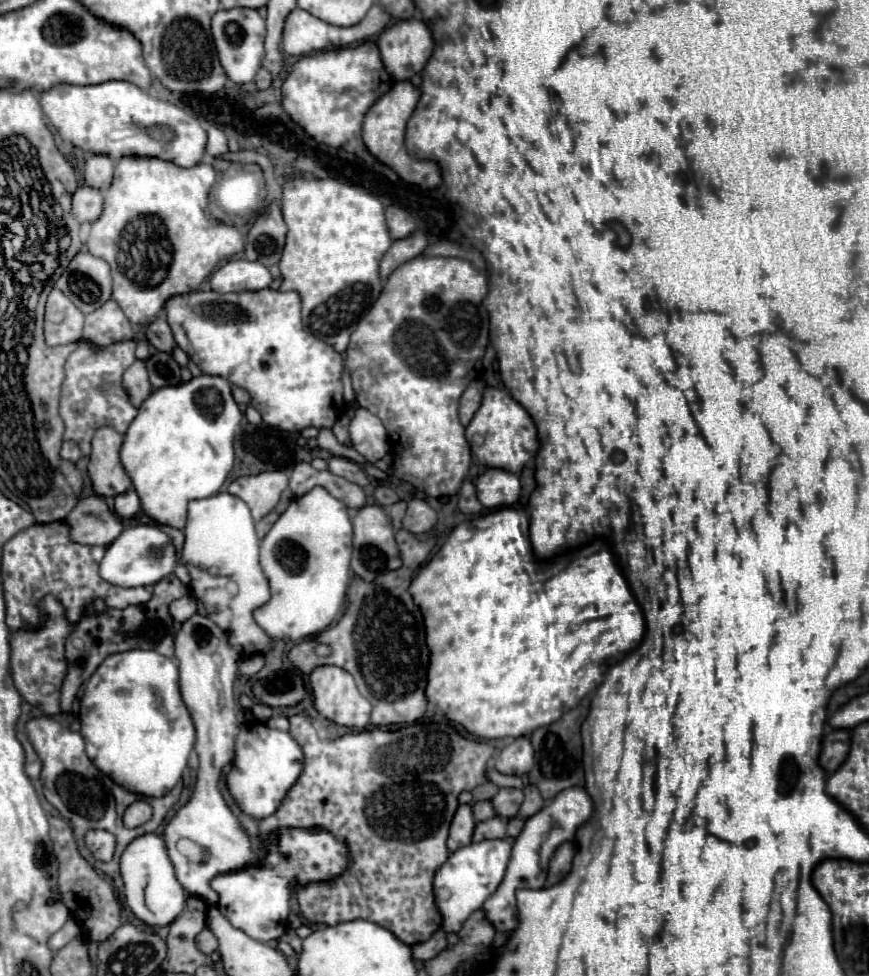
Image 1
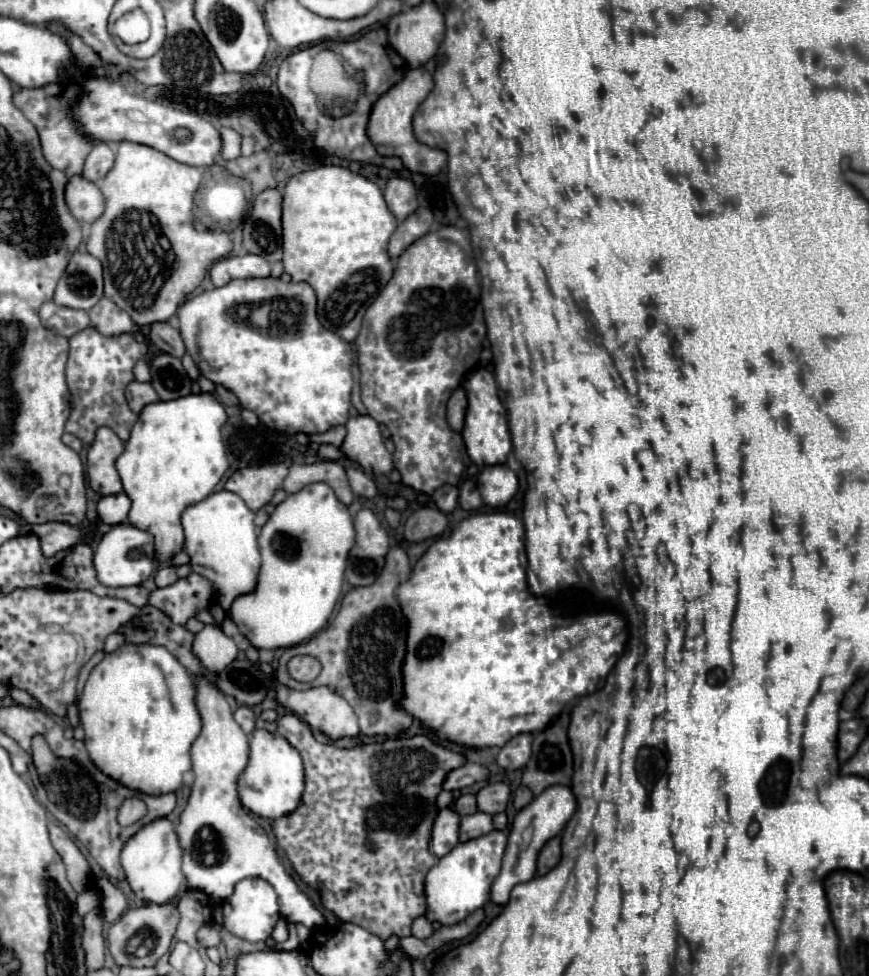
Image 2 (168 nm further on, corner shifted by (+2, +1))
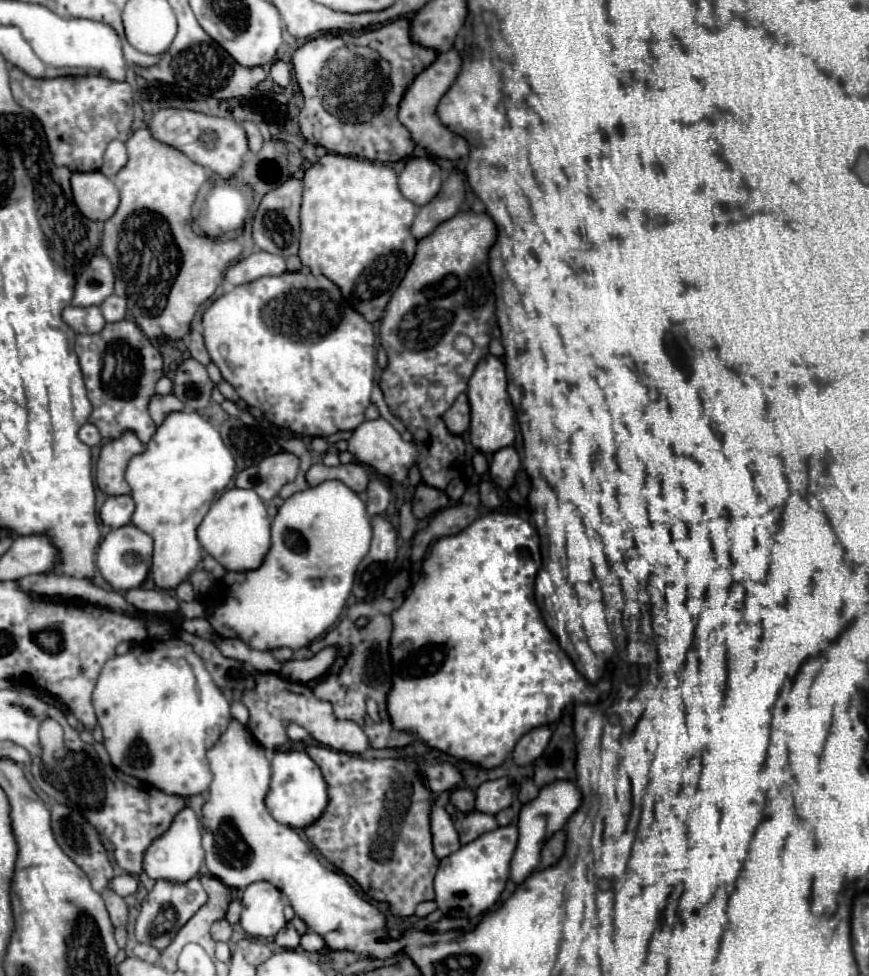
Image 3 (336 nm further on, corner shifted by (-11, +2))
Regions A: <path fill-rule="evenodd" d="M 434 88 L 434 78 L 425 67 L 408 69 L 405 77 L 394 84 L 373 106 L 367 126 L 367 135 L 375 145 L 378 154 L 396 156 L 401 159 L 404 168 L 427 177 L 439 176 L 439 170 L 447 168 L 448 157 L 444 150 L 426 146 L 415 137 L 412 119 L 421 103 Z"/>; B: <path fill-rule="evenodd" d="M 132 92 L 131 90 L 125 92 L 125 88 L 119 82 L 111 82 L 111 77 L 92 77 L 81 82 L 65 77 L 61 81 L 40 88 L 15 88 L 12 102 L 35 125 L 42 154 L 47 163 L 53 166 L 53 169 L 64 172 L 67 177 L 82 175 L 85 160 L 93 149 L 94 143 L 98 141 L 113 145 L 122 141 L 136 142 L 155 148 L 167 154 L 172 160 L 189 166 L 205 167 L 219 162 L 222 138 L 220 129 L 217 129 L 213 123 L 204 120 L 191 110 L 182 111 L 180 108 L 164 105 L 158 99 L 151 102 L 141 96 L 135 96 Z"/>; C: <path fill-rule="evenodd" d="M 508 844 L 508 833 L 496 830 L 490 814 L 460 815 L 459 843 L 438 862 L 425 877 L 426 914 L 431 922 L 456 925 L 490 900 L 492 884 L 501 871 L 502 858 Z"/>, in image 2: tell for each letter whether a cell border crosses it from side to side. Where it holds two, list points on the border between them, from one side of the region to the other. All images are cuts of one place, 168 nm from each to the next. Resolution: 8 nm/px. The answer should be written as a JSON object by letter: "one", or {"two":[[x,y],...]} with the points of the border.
{"A":"one","B":{"two":[[81,82],[82,94],[73,105],[71,115],[76,121],[77,127],[94,142]]},"C":{"two":[[494,829],[476,837],[459,843]]}}

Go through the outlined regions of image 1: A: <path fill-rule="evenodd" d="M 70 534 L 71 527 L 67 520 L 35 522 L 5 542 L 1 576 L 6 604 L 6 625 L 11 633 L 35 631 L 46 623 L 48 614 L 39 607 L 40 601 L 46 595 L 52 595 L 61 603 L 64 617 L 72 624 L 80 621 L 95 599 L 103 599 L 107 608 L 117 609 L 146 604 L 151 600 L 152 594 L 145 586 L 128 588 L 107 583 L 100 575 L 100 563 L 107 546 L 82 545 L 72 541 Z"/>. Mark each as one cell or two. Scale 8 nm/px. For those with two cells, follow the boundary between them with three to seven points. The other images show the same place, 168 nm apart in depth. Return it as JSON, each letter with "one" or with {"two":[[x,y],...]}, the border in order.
{"A":"one"}

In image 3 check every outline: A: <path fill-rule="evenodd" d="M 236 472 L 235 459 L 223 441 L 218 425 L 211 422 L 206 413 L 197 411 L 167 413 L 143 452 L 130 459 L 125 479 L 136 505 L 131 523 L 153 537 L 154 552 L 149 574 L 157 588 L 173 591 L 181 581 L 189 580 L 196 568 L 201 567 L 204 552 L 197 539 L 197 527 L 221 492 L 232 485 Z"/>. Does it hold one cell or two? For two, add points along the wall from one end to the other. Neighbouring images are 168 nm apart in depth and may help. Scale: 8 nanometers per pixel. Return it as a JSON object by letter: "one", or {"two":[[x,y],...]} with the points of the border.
{"A":"one"}

